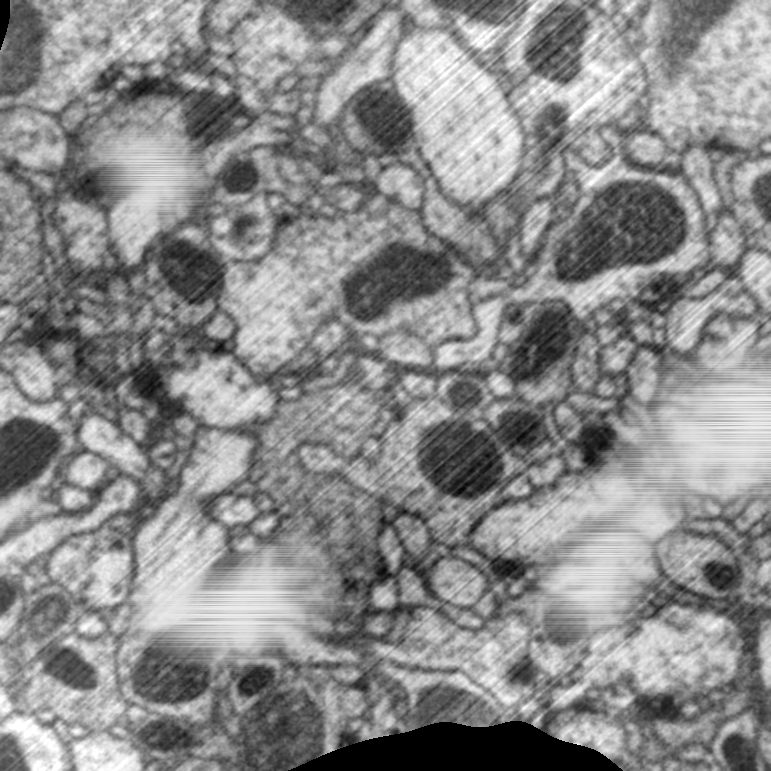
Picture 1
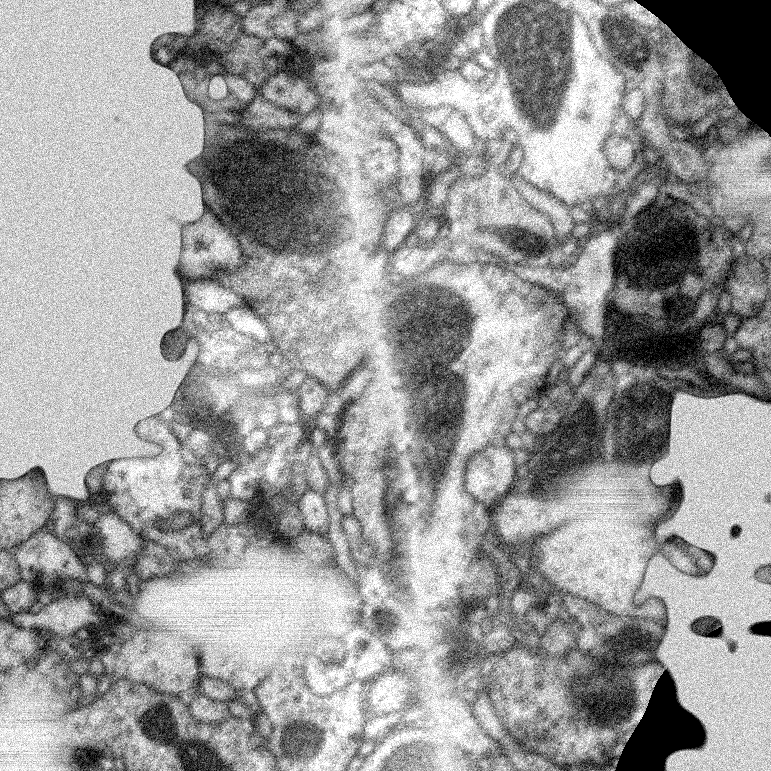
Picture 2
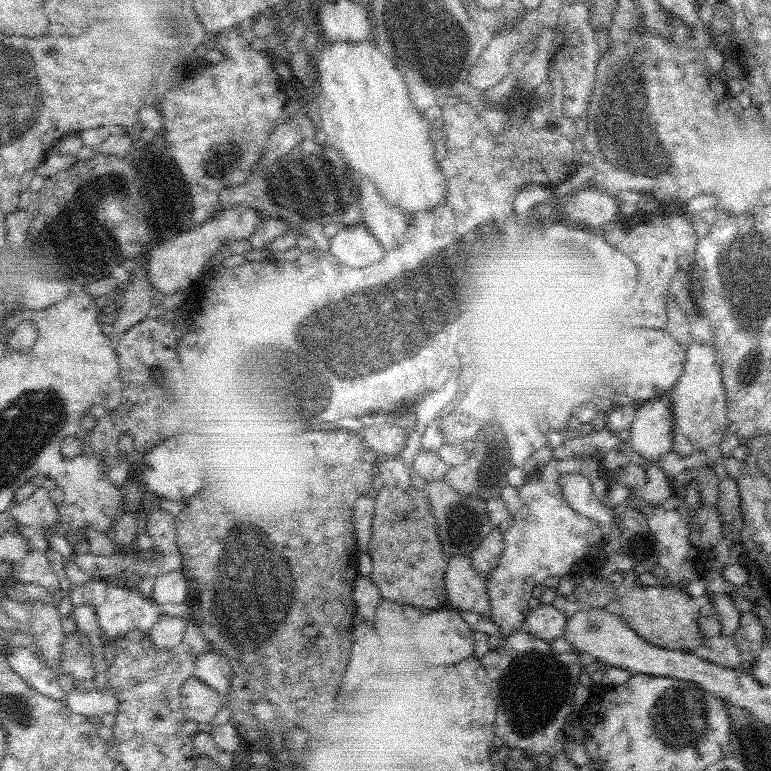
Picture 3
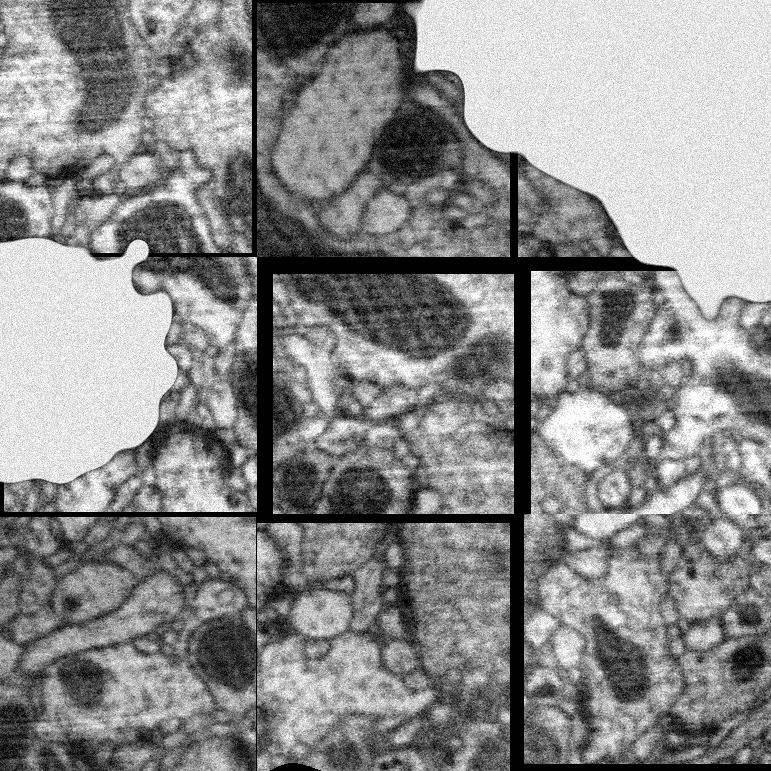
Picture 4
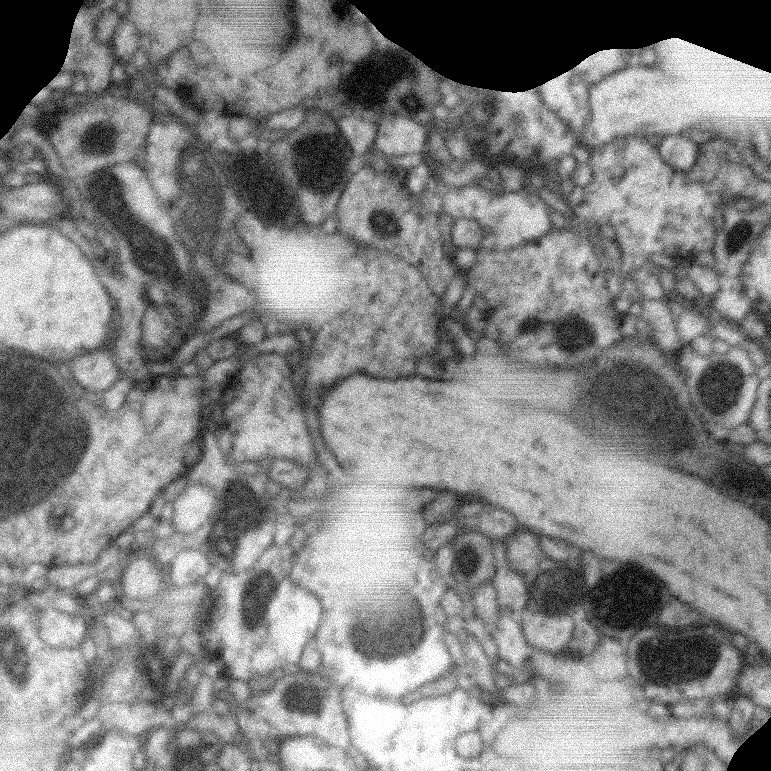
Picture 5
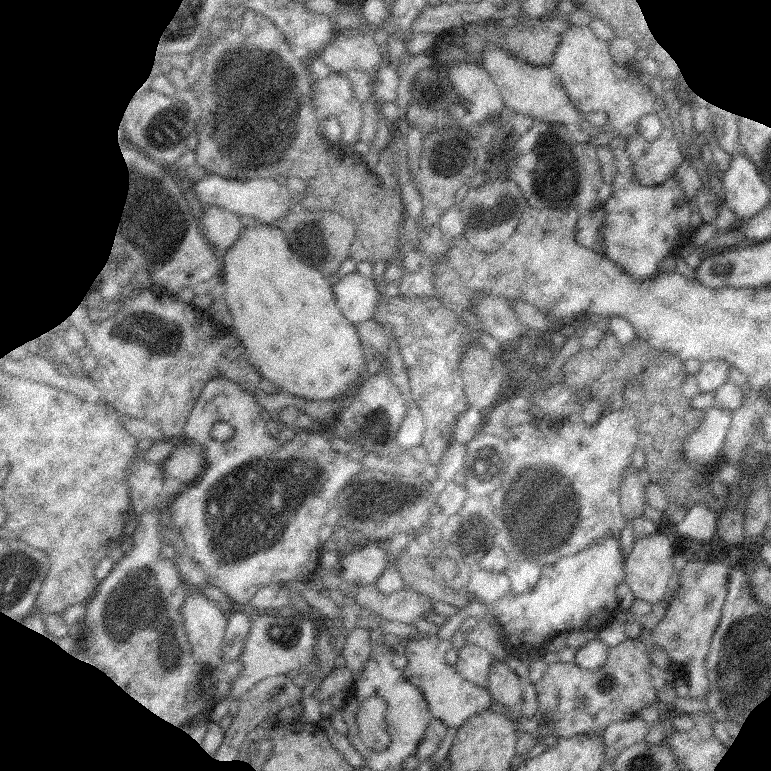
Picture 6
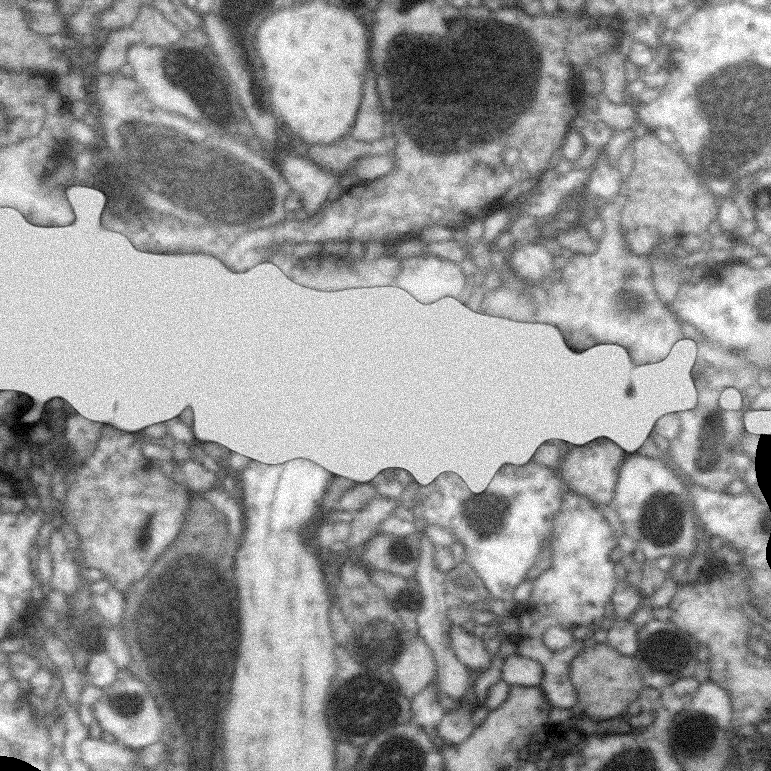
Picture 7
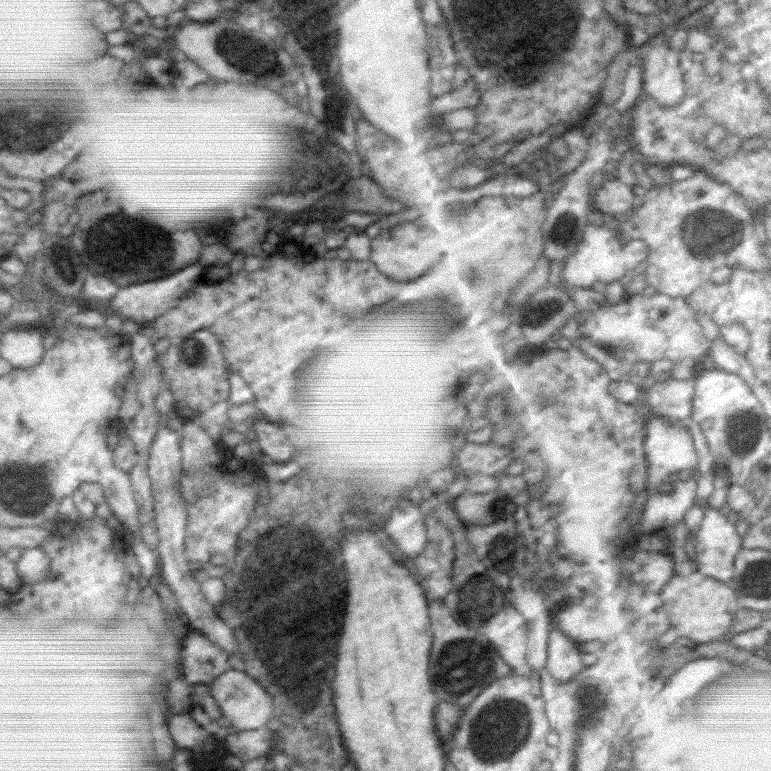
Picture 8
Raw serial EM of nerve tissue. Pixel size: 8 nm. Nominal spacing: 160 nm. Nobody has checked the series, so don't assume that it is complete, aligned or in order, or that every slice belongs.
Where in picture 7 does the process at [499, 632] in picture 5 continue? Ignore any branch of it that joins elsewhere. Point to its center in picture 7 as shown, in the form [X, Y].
[467, 646]

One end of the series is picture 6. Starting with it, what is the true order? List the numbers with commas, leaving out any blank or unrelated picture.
6, 1, 4, 3, 2, 8, 7, 5

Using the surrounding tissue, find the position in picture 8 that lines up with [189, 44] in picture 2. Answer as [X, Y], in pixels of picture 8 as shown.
[224, 761]

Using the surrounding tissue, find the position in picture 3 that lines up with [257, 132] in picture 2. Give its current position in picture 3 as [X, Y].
[211, 647]

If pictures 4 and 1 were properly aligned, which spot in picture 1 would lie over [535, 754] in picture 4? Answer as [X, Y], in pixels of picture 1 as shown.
[275, 741]

